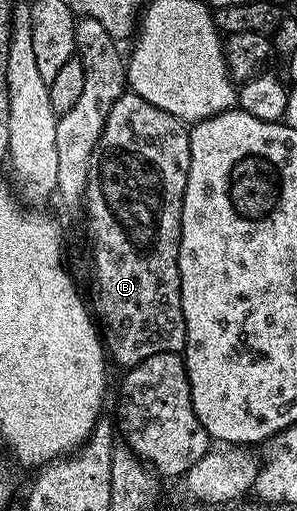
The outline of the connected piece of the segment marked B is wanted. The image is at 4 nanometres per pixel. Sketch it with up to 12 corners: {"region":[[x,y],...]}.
{"region":[[123,92],[84,211],[121,368],[185,351],[187,123]]}

